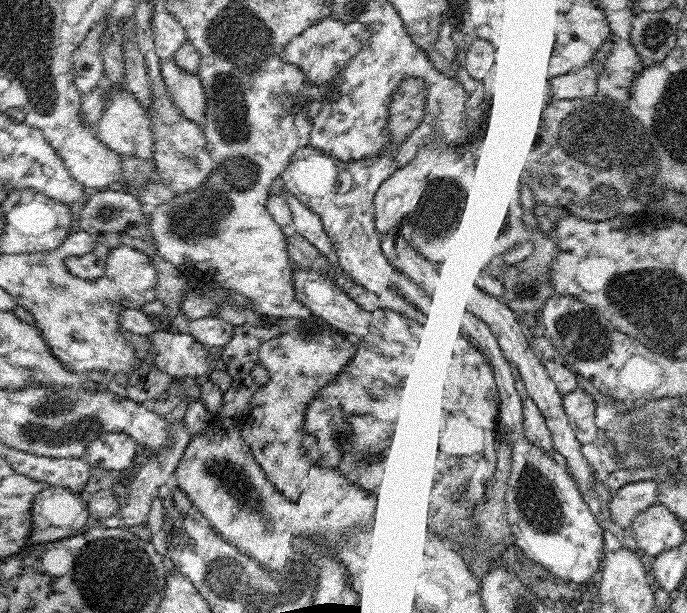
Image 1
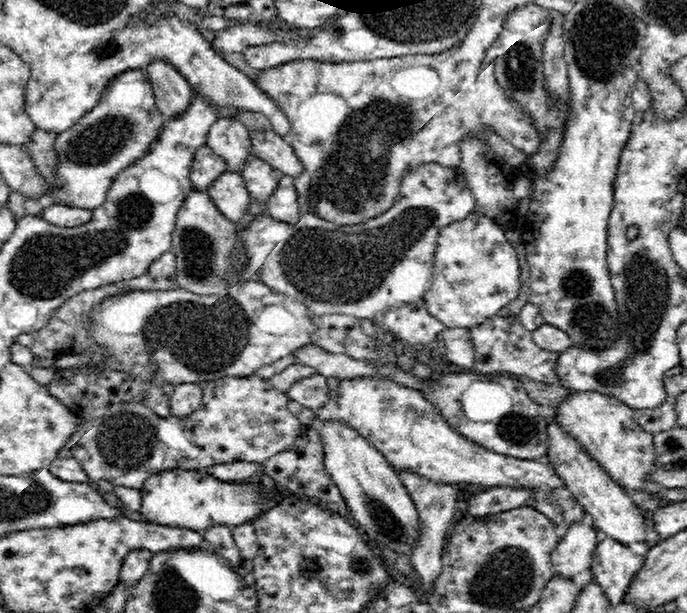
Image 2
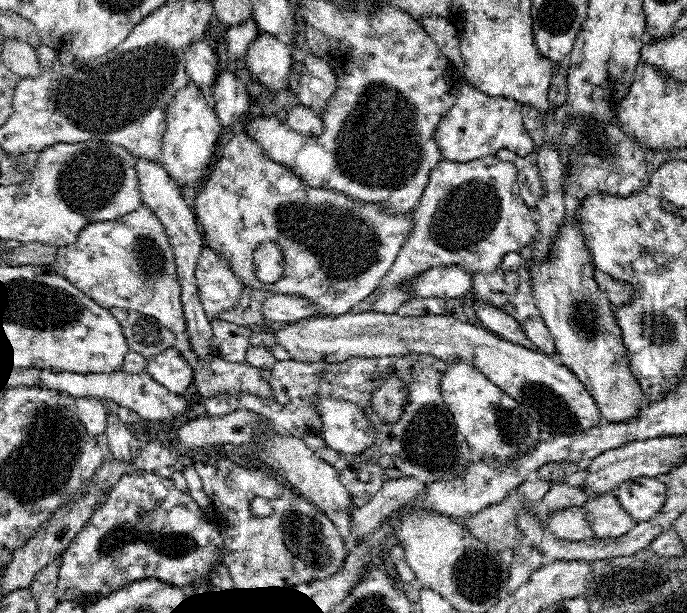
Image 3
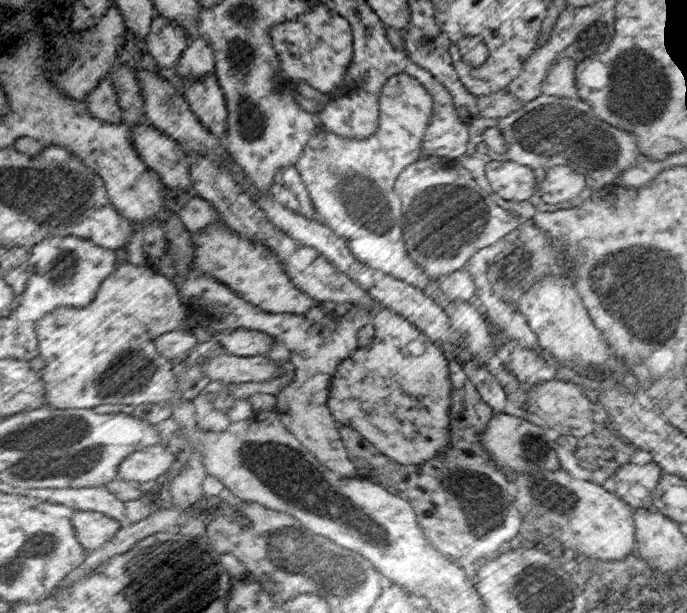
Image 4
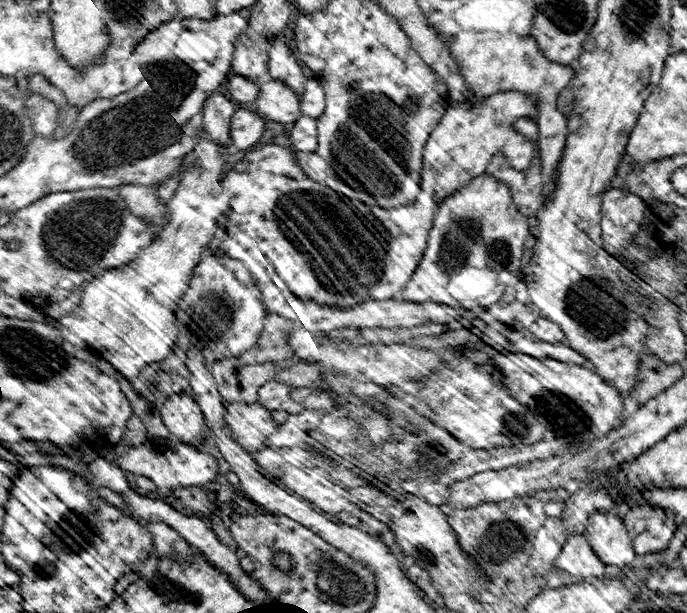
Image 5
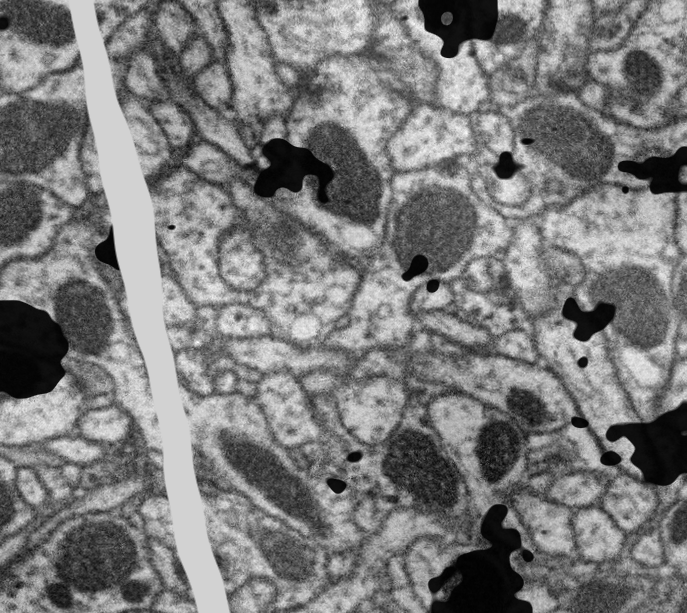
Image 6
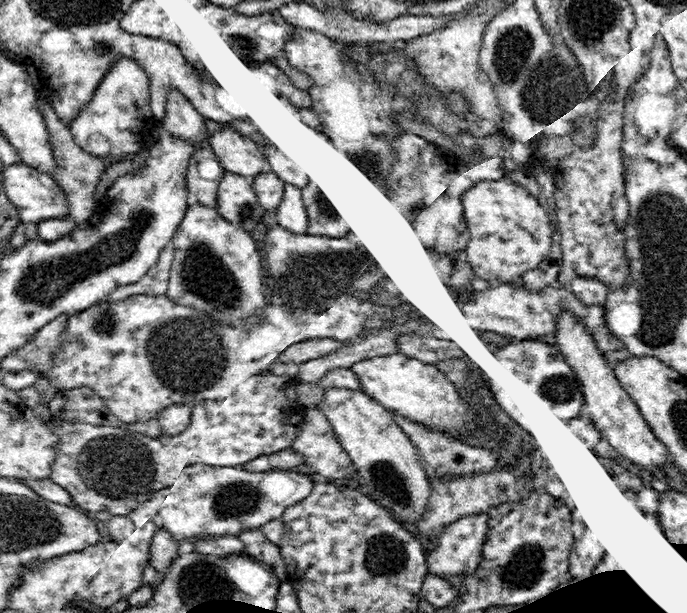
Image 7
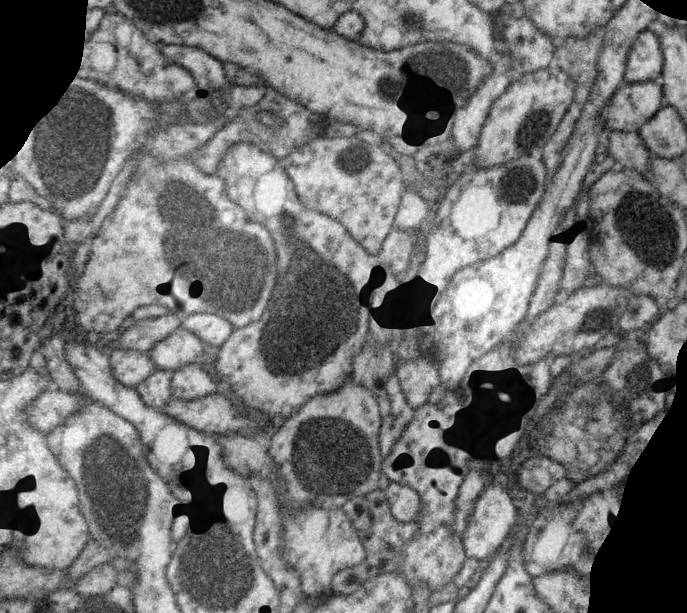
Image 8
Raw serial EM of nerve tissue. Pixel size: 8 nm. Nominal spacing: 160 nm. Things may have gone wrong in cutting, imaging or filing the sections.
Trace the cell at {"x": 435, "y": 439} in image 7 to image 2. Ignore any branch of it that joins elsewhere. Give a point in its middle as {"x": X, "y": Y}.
{"x": 437, "y": 503}

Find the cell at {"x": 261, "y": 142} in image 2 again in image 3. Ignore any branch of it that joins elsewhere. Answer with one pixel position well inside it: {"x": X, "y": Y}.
{"x": 271, "y": 11}

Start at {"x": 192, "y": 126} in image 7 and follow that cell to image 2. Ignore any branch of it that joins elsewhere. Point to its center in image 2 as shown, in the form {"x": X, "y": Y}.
{"x": 172, "y": 95}

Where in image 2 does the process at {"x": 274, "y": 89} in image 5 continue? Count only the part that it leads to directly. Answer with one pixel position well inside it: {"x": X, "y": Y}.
{"x": 261, "y": 179}

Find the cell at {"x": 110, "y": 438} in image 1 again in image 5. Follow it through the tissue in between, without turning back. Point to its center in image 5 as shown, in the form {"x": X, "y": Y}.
{"x": 184, "y": 417}

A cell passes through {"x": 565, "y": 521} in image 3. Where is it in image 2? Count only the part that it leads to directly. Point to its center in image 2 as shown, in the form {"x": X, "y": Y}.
{"x": 615, "y": 565}

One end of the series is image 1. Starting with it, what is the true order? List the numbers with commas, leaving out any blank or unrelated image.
1, 4, 6, 3, 5, 8, 2, 7

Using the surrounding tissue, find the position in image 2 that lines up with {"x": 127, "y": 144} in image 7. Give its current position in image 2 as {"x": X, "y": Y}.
{"x": 126, "y": 143}

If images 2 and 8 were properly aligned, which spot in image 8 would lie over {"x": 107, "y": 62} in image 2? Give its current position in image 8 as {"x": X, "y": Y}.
{"x": 39, "y": 457}

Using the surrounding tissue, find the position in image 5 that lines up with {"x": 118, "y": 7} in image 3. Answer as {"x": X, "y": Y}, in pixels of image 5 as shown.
{"x": 122, "y": 28}

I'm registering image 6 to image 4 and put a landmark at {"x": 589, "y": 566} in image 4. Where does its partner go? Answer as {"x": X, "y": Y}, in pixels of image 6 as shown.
{"x": 520, "y": 566}

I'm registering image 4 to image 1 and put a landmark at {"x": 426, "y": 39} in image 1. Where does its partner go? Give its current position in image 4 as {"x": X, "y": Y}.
{"x": 409, "y": 43}

